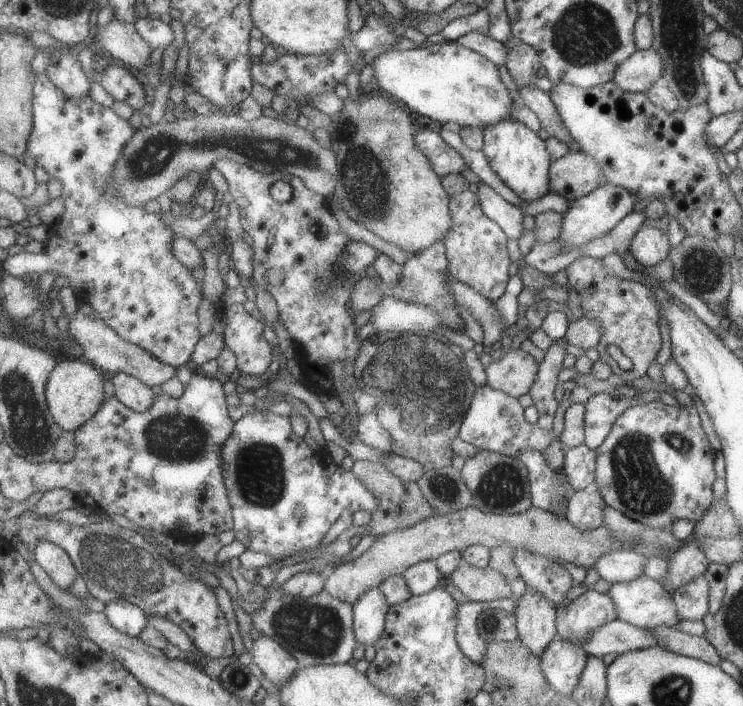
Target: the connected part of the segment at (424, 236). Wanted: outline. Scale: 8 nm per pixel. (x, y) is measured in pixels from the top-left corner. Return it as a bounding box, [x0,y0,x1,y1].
[331,84,453,256]

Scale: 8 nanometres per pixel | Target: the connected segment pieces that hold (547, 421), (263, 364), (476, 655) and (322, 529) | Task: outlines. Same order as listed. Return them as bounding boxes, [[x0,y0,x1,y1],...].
[[528,345,565,431],[217,304,275,377],[458,598,515,664],[222,408,379,560]]

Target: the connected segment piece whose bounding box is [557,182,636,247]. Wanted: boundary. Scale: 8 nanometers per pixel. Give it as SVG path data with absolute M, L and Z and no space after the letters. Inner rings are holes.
M605 182L589 194L572 201L562 216L562 225L558 243L565 247L589 242L589 240L607 234L626 214L636 209L636 196L619 185Z

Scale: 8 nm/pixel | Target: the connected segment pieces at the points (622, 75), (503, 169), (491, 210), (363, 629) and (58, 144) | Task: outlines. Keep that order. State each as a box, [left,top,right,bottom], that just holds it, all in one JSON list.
[[613,49,663,93],[481,118,551,202],[478,181,523,240],[354,587,390,646],[3,73,204,368]]

